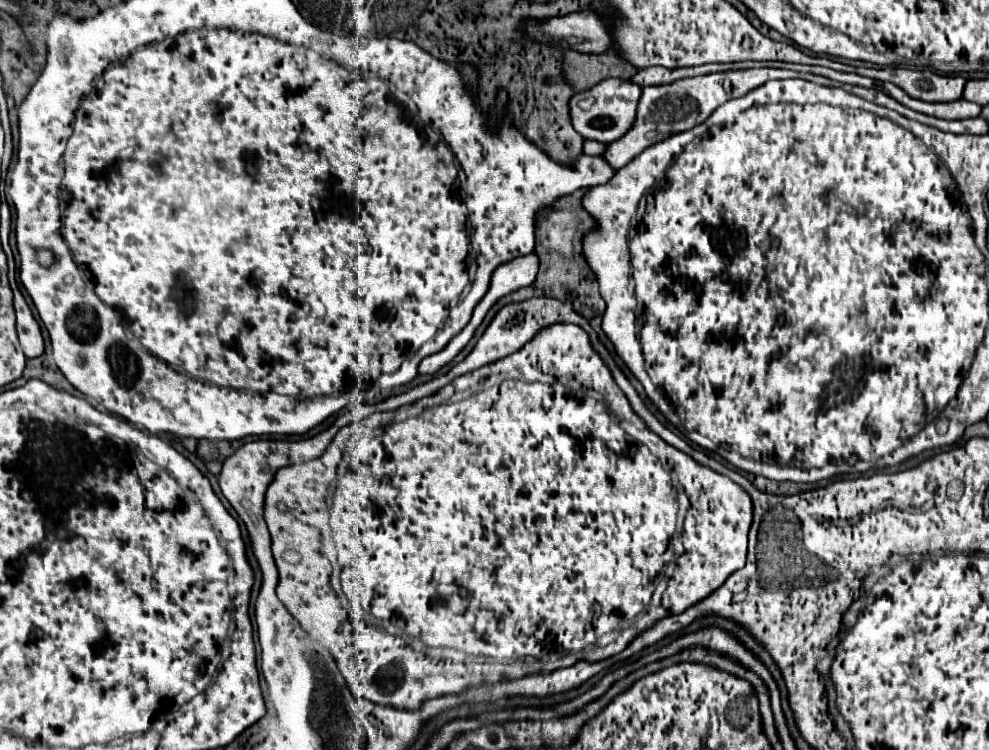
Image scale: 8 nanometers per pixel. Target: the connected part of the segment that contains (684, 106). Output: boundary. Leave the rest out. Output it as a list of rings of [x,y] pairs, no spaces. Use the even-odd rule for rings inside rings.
[[[752,68],[752,70],[736,70],[736,72],[706,74],[706,76],[696,76],[696,78],[682,78],[682,80],[676,80],[672,84],[666,84],[666,86],[646,86],[646,88],[642,88],[636,120],[634,120],[630,132],[626,132],[626,136],[622,136],[622,140],[608,144],[602,158],[614,170],[618,170],[624,164],[628,164],[634,156],[638,156],[644,148],[664,140],[670,134],[694,128],[696,124],[704,122],[720,104],[728,102],[732,98],[740,98],[746,92],[762,86],[764,82],[768,82],[772,78],[804,78],[804,80],[822,84],[822,86],[842,86],[844,90],[848,90],[848,92],[852,92],[860,98],[866,98],[870,102],[876,100],[876,90],[870,90],[870,88],[846,86],[846,84],[834,82],[830,78],[822,78],[822,76],[814,76],[814,74],[800,74],[800,72],[792,72],[792,70],[778,70],[778,68]]]

